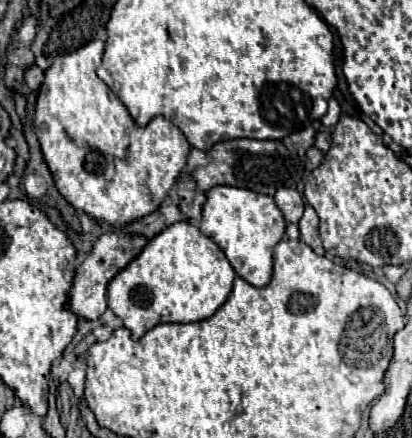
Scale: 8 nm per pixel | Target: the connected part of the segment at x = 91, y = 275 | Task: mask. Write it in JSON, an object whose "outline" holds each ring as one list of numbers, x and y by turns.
{"outline":[[108,232,102,234,98,238,98,242,94,244,92,252,88,254,88,258,74,270,74,280,72,280,72,288,68,292,68,310,72,314,76,314,78,318,86,318,86,320,98,320,102,316,102,312,108,308,106,306,106,286,108,282,132,260,140,254,140,250,144,248,148,240,144,236,132,236,126,232]]}

